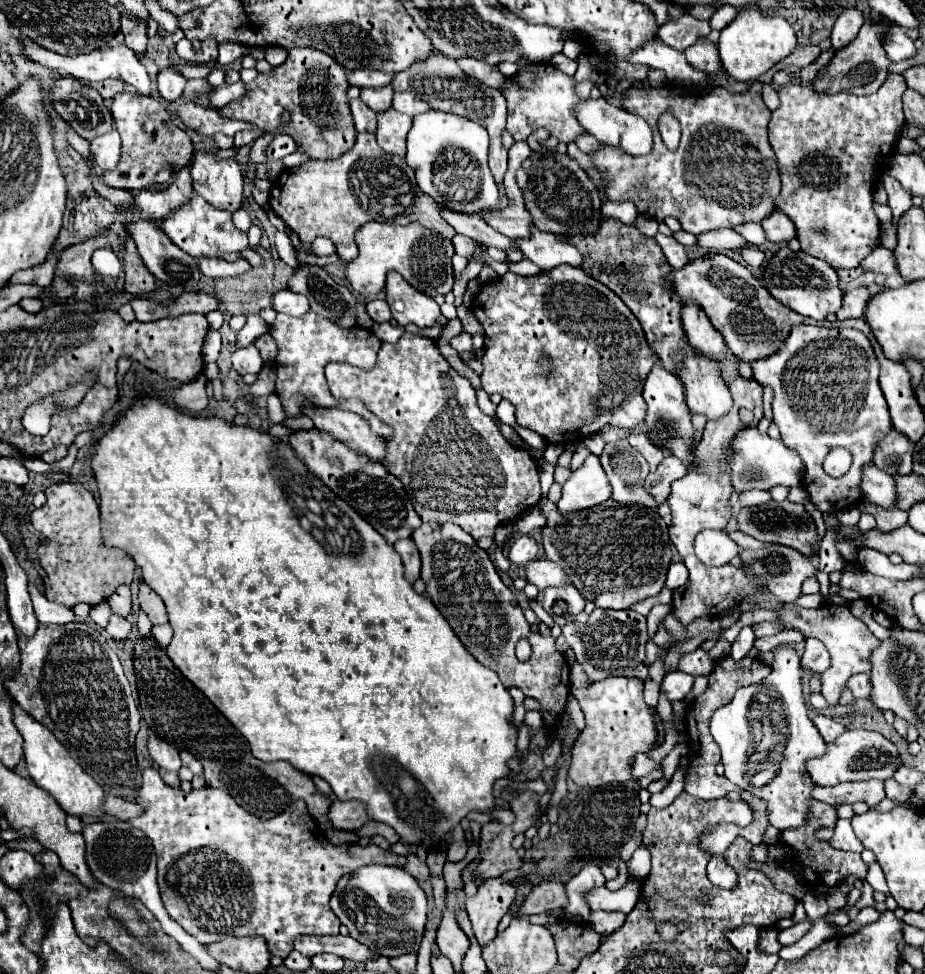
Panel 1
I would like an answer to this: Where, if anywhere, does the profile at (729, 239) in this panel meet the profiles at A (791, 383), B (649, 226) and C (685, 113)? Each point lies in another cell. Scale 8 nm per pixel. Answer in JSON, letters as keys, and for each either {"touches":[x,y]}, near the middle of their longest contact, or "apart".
{"A":"apart","B":"apart","C":{"touches":[715,229]}}

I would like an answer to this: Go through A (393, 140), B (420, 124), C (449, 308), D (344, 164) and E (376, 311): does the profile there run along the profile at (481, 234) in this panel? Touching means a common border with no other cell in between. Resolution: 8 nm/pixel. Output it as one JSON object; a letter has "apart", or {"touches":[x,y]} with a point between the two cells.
{"A":"apart","B":{"touches":[460,214]},"C":"apart","D":{"touches":[447,221]},"E":"apart"}

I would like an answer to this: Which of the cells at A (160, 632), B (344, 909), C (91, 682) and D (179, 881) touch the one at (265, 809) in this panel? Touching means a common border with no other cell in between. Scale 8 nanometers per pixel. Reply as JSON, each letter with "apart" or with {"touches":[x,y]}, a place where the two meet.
{"A":{"touches":[158,643]},"B":"apart","C":{"touches":[139,712]},"D":{"touches":[317,824]}}

